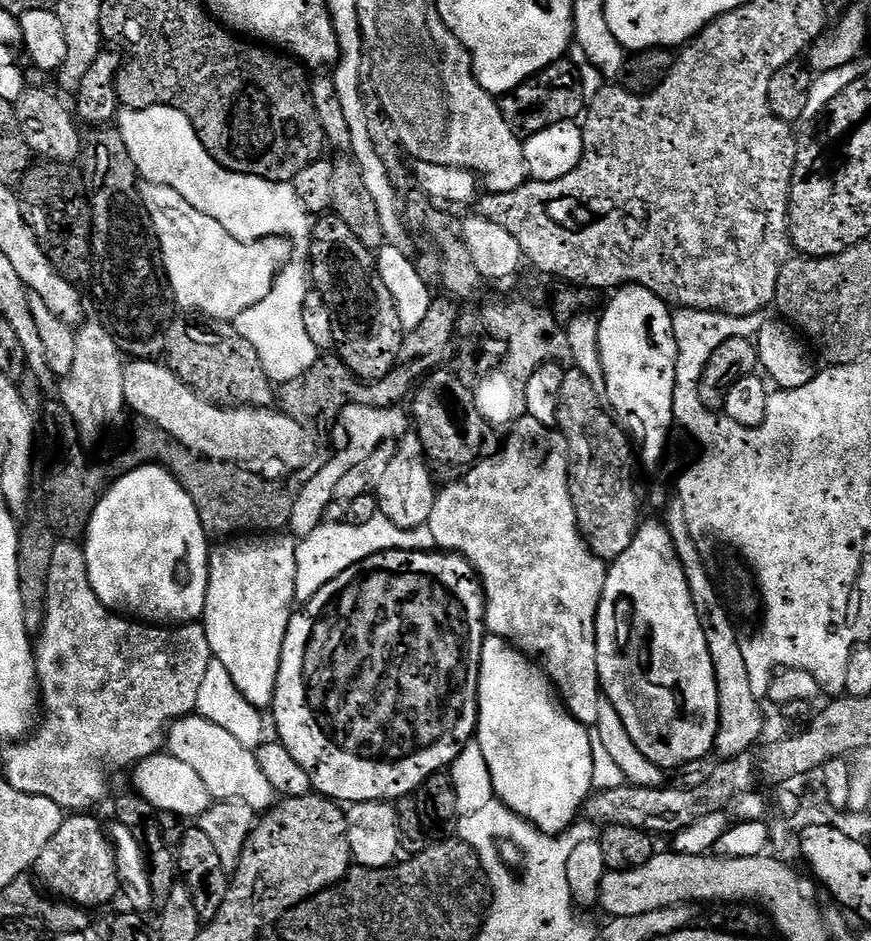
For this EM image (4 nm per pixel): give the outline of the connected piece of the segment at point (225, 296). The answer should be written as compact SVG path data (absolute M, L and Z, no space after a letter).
M141 183L140 200L150 214L150 222L163 247L164 274L172 287L172 298L181 309L189 308L189 313L225 322L243 317L244 312L250 310L250 306L262 302L262 298L270 294L272 281L280 275L281 268L293 259L293 245L285 237L271 236L269 240L255 242L236 240L226 230L226 226L222 226L222 222L202 214L202 210L194 210L194 206L190 206L190 202L186 202L186 198L182 198L182 194L178 194L178 190L170 186Z

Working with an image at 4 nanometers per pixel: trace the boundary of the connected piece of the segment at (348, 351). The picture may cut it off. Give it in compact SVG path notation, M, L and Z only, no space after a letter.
M324 214L310 228L312 264L310 280L315 291L324 295L334 322L335 355L360 380L371 382L386 378L398 362L406 329L398 318L398 306L378 274L373 249L362 246L350 226L334 214Z

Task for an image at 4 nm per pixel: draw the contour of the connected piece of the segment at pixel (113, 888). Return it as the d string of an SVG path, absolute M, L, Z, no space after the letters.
M72 814L65 819L58 834L46 842L46 850L42 850L36 860L34 872L39 883L51 895L82 908L97 910L103 904L110 903L116 895L119 897L122 889L109 833L88 815L92 814Z

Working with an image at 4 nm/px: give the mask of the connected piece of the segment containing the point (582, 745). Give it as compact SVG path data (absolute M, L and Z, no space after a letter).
M485 635L482 642L482 662L480 663L480 685L478 686L478 719L476 722L475 743L482 746L482 758L486 758L486 766L490 770L492 791L495 799L517 812L523 820L529 820L536 825L541 833L548 838L556 838L559 832L564 832L576 820L576 815L581 815L584 801L588 799L594 788L592 775L594 774L594 758L592 757L592 737L589 729L580 724L573 716L569 716L568 709L562 706L562 701L557 693L556 685L549 680L548 675L540 668L536 661L524 655L519 648L503 640L501 636Z

